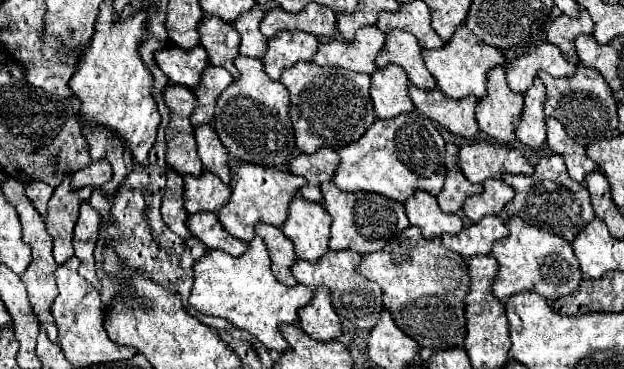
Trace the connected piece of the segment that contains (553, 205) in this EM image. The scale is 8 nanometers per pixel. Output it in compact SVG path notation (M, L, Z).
M550 155L538 159L534 173L528 175L504 175L504 181L516 191L514 199L504 207L504 211L512 217L520 217L532 227L550 231L568 243L574 243L576 235L588 227L588 223L596 217L590 205L590 195L588 189L574 179L570 179L566 167L564 167L564 157L562 155Z

